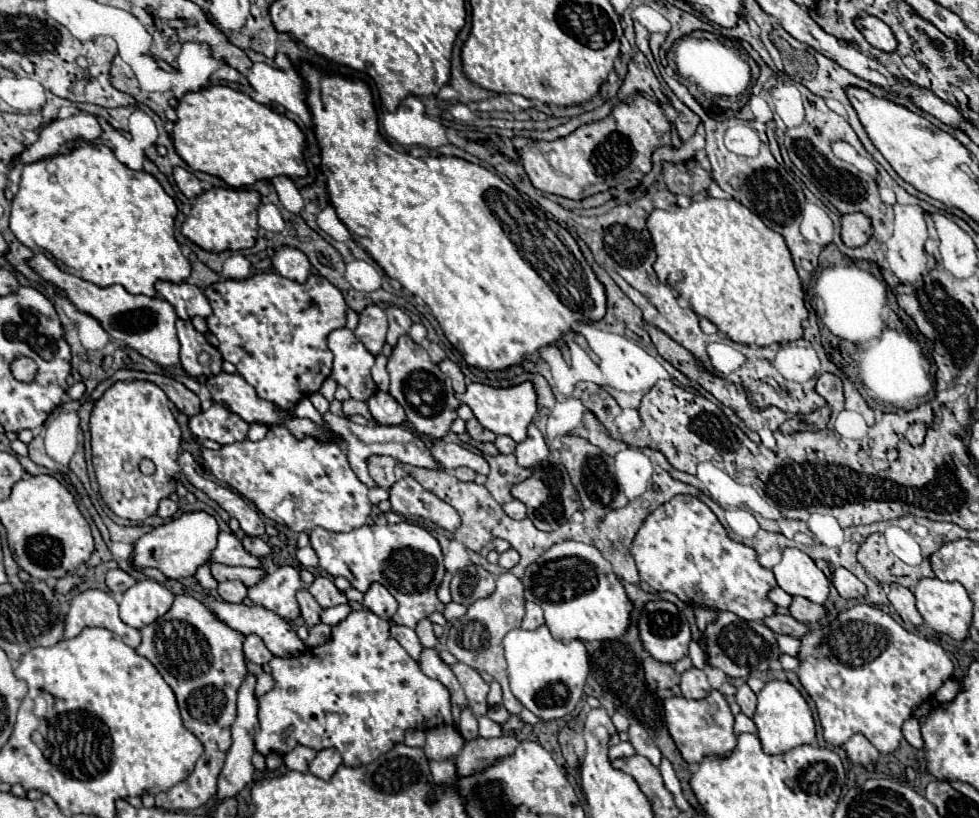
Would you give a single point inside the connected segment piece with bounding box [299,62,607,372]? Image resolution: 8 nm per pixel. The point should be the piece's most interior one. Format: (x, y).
(502, 283)

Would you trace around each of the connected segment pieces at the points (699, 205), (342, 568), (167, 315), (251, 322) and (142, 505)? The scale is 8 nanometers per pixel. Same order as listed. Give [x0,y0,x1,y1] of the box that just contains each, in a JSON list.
[[647,198,807,346],[309,524,445,628],[29,252,180,366],[205,271,349,410],[91,380,181,522]]

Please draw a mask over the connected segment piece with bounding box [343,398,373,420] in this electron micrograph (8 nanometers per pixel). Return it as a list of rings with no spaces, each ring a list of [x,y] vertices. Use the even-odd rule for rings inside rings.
[[[349,398],[349,400],[343,402],[343,414],[345,414],[345,416],[361,414],[361,416],[373,420],[373,418],[369,416],[369,408],[367,408],[367,404],[365,404],[365,402],[357,402],[357,400],[353,400],[353,398]]]

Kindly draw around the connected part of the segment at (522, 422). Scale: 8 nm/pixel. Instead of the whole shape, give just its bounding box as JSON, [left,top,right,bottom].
[457,382,537,442]

